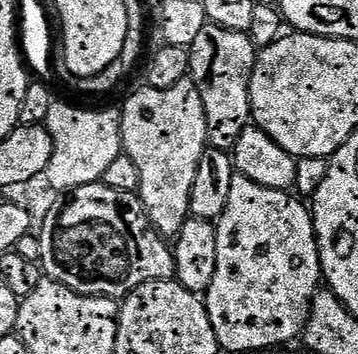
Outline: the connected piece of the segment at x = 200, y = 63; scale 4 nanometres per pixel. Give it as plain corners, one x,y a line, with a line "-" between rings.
209,22
205,30
197,34
197,42
191,44
189,51
189,76
199,88
201,102
205,106
208,145
220,148
223,152
231,152
237,146
237,138
241,138
241,130
245,130
252,123
251,75
255,69
257,55
255,43
246,32
223,28
223,40
219,46
215,24

